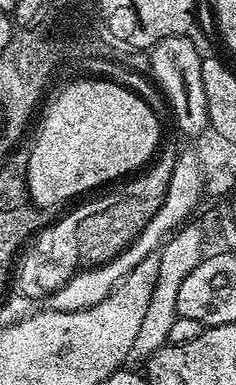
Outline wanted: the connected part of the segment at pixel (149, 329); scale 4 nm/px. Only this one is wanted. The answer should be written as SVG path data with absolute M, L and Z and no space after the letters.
M184 224L175 230L167 238L161 252L158 254L159 270L157 271L157 287L153 287L153 295L149 299L149 307L145 310L145 319L141 322L141 328L133 339L131 357L139 360L139 363L146 362L157 350L162 349L169 339L169 331L173 323L178 319L177 294L181 292L181 283L185 283L185 275L197 267L205 256L203 250L203 229L199 225Z

